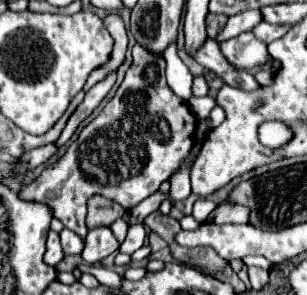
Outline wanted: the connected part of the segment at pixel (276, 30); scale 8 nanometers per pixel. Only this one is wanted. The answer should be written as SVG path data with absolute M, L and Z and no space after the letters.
M261 21L261 23L253 29L253 33L255 33L257 39L261 39L261 41L265 41L265 43L271 43L271 41L275 41L275 39L281 39L289 29L291 29L291 27L287 27L287 25L271 25L271 23Z

